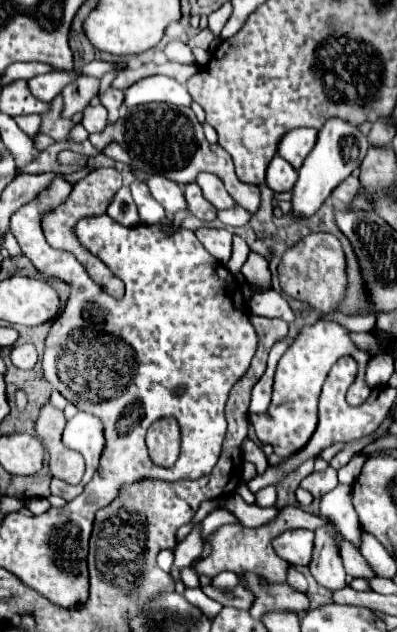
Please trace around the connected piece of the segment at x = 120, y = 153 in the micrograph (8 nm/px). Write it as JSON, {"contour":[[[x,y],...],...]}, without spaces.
{"contour":[[[112,141],[110,145],[106,145],[104,147],[104,151],[102,151],[104,155],[108,155],[108,157],[112,157],[114,161],[122,161],[122,163],[130,163],[130,159],[128,159],[128,153],[120,147],[120,143],[116,143],[116,141]]]}

